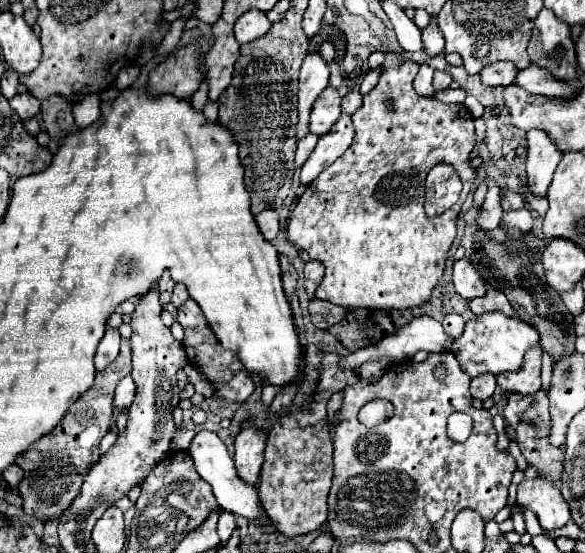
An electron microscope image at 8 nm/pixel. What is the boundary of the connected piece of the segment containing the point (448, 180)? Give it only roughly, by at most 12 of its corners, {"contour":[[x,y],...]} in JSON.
{"contour":[[448,164],[426,176],[426,214],[444,214],[462,181]]}

